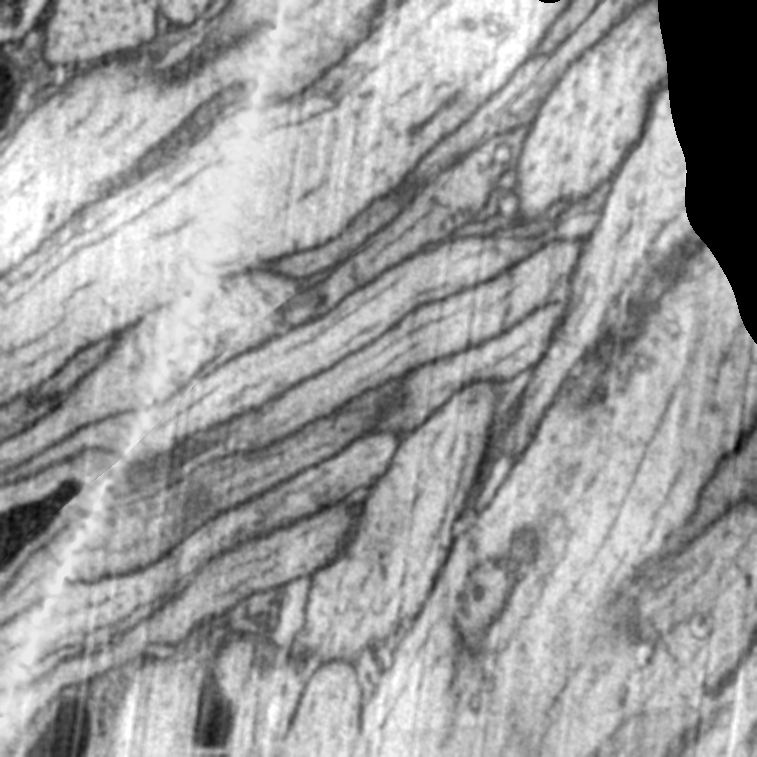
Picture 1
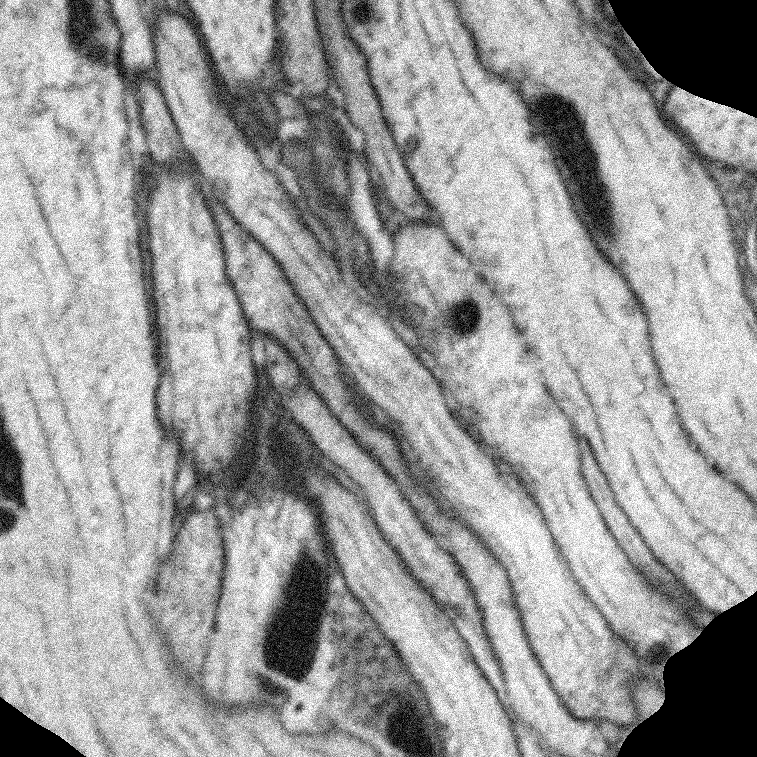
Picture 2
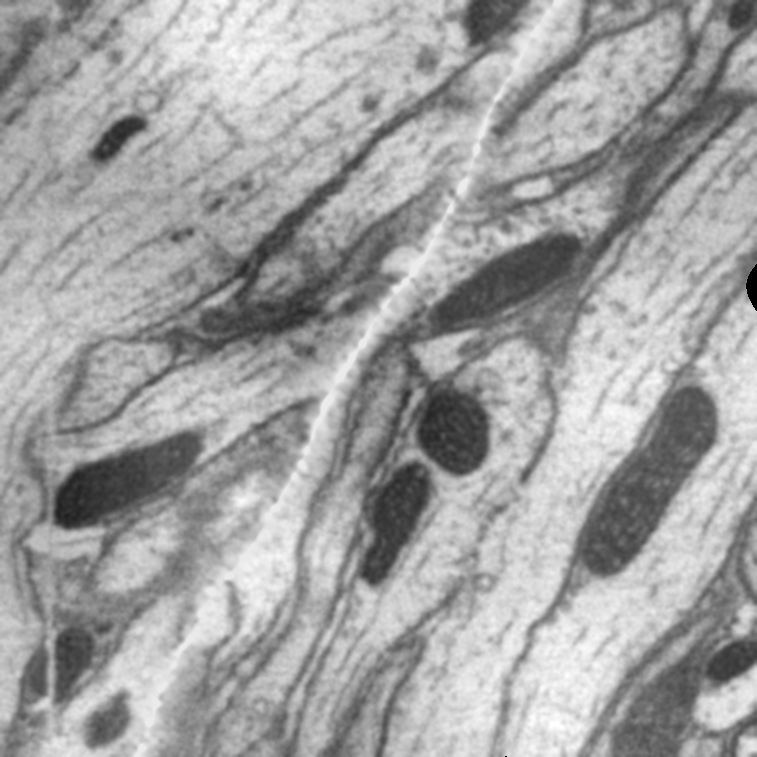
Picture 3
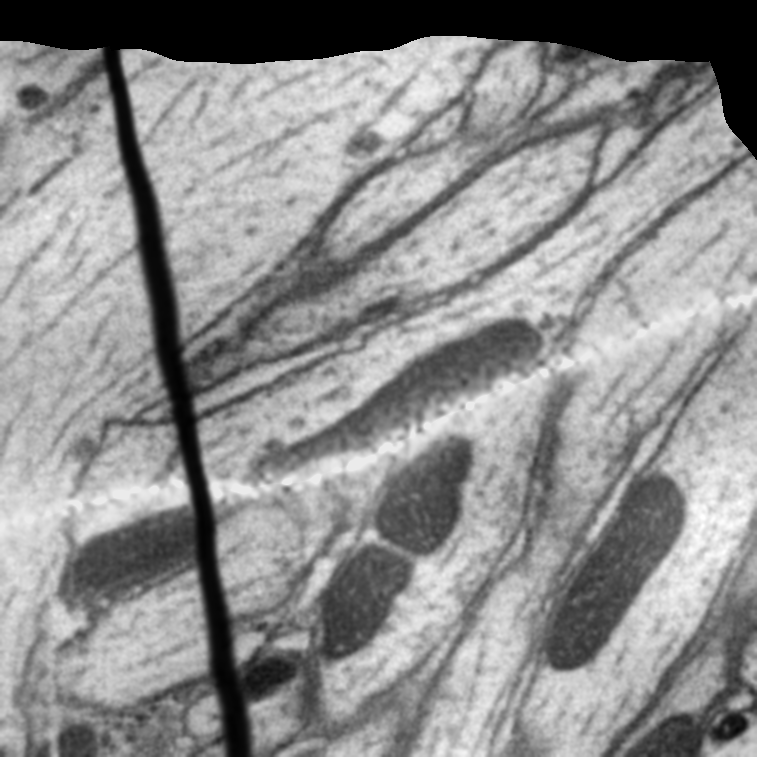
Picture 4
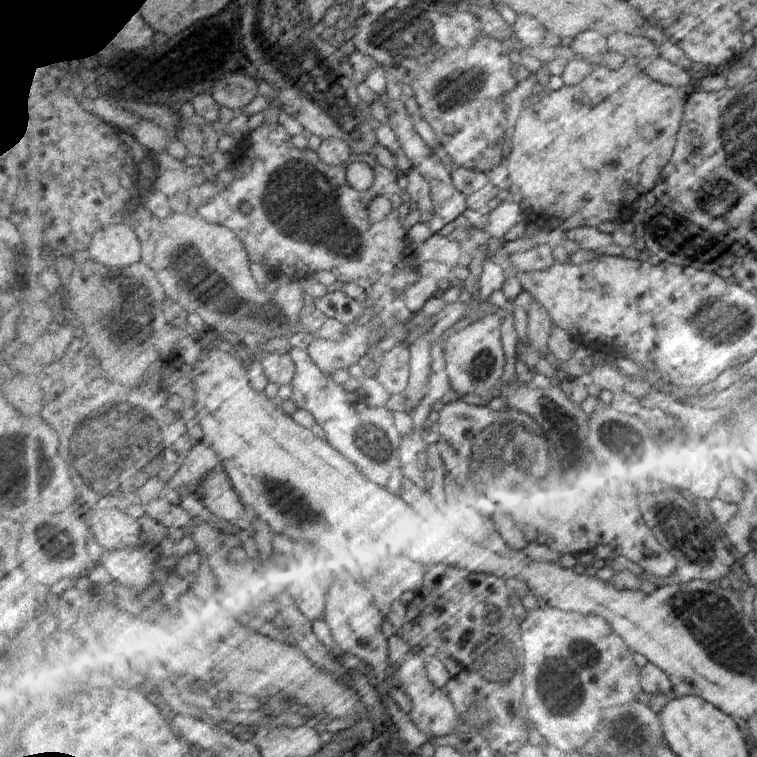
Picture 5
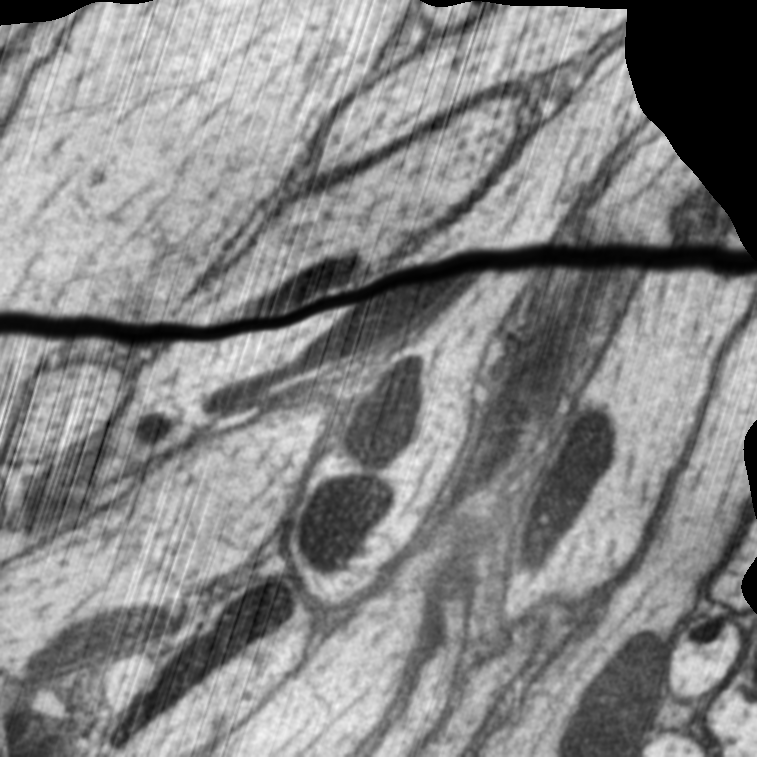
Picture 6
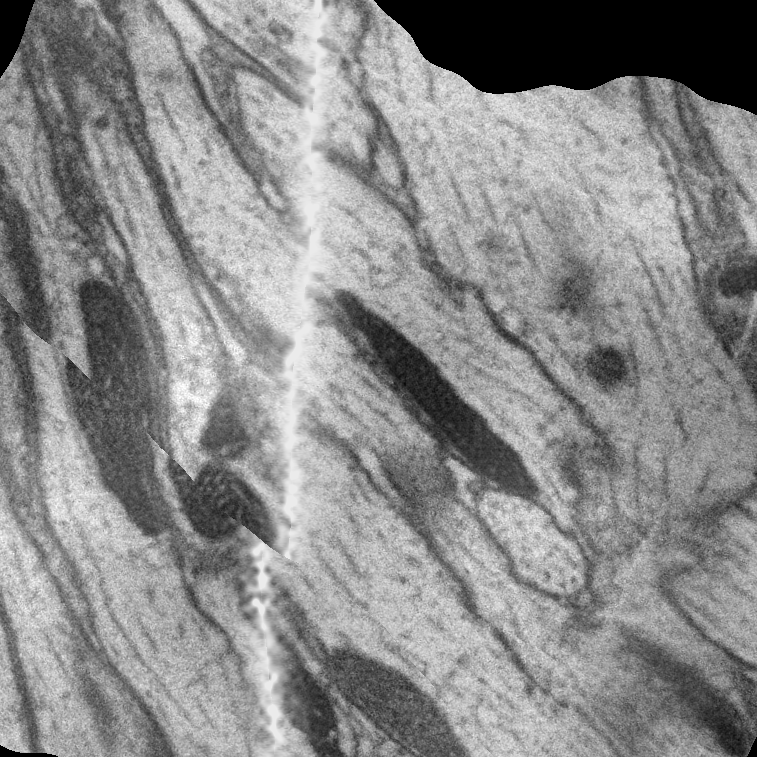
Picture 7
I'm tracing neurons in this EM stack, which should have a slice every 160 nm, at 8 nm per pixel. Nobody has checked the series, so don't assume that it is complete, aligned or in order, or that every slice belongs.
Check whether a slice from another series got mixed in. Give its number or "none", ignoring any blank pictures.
5

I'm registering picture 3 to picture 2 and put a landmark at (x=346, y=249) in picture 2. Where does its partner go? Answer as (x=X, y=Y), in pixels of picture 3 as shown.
(x=457, y=319)

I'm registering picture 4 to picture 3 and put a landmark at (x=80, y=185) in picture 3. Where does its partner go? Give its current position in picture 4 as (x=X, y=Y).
(x=62, y=273)

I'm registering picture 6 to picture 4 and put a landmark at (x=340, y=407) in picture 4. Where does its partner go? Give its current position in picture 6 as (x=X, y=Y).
(x=302, y=331)

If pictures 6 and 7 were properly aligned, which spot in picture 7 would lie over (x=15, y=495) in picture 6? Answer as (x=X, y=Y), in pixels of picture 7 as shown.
(x=559, y=636)

